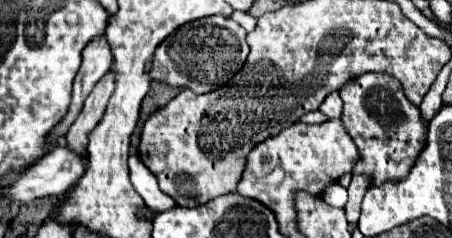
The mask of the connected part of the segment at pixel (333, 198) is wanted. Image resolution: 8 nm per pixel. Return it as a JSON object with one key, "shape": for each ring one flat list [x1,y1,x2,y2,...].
{"shape":[[331,181,325,187,325,201,333,207,345,207,347,203,347,189,339,181]]}

